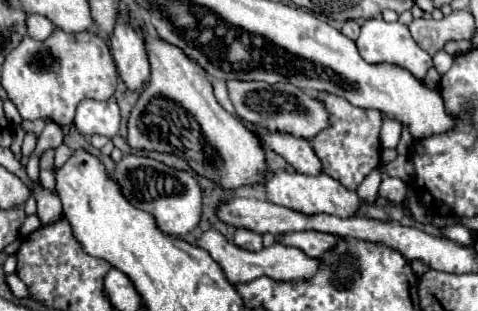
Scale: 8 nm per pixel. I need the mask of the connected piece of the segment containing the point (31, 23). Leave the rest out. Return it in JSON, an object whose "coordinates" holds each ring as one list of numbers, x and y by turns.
{"coordinates":[[26,16,26,34,34,40,46,40,52,30,54,24,48,24,48,20,44,20,44,16]]}

